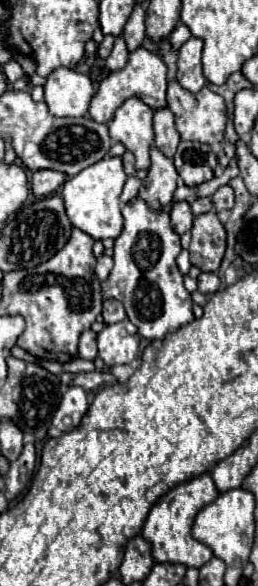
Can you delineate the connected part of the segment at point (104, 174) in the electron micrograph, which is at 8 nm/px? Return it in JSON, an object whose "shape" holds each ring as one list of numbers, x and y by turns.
{"shape":[[104,157,102,161,86,167,74,177,68,177,62,187,62,197,66,203,66,213,72,221,72,225,84,233,88,233,92,239,106,239,106,237,118,237,124,229,124,217,122,217,122,203,120,193,126,183,126,173,122,169,120,157]]}

